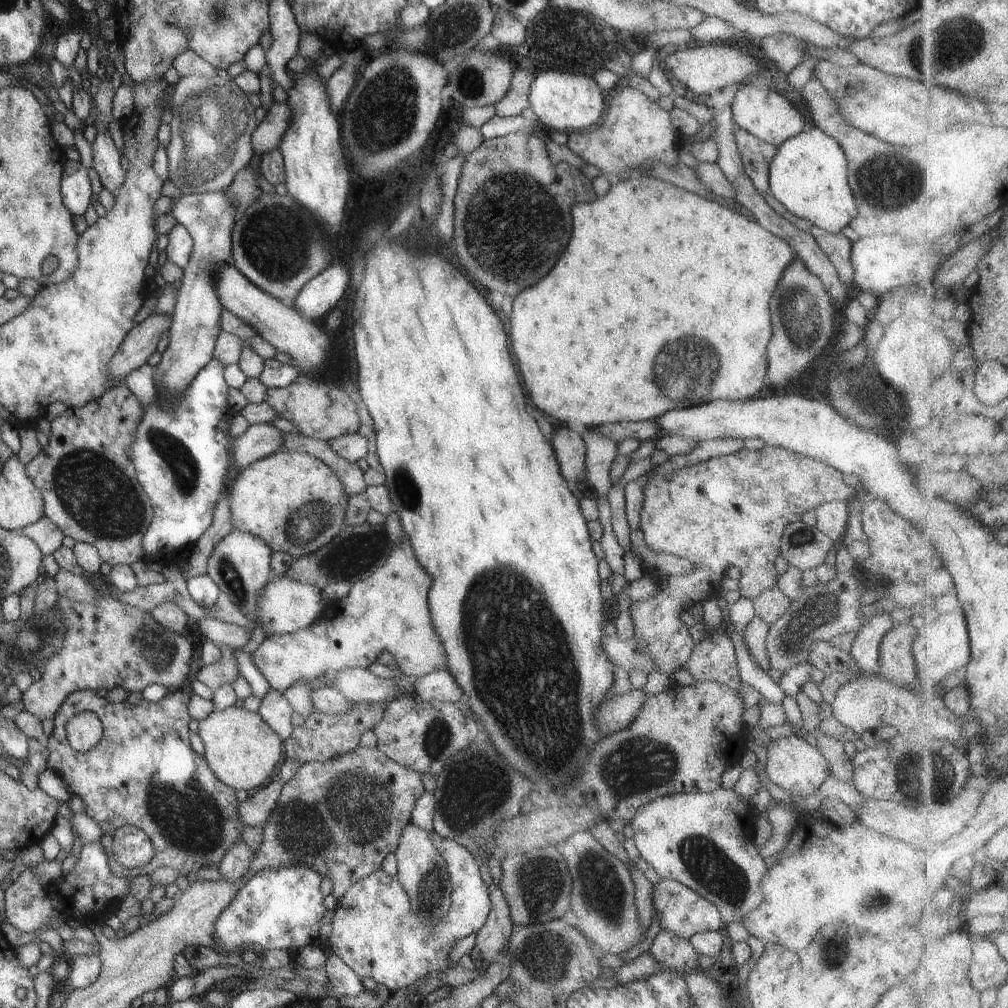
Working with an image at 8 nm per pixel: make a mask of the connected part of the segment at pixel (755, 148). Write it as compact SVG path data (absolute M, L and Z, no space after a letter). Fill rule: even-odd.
M735 127L733 133L745 174L751 179L755 190L760 195L765 195L768 190L769 162L777 147L741 128Z

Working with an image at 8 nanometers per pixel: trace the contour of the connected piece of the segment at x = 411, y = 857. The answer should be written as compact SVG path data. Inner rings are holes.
M406 824L399 834L399 840L394 850L396 856L397 870L395 880L405 890L411 912L417 914L419 922L427 928L437 926L437 922L447 914L451 906L451 885L449 864L441 856L441 850L433 846L431 833L417 828L415 824Z

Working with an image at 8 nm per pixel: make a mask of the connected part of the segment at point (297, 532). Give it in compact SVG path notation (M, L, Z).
M275 451L252 462L239 472L228 491L231 530L257 536L272 552L285 552L293 558L315 552L341 530L348 502L348 494L343 490L341 480L321 460L300 452Z

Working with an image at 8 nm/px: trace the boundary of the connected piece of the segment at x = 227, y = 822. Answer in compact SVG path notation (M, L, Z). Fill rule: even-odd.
M186 687L169 690L156 702L141 700L137 705L123 701L111 702L98 696L93 690L77 690L65 697L53 719L53 728L43 741L48 750L46 768L59 777L69 794L69 800L76 797L84 805L85 816L91 818L101 831L99 844L103 854L107 856L107 868L116 877L135 877L149 875L155 868L167 866L186 875L197 872L200 868L217 867L223 854L233 846L233 842L241 840L243 824L237 818L238 801L235 791L228 788L209 770L205 759L195 753L189 744L189 721L187 702L190 693ZM80 711L91 711L102 724L102 735L99 742L85 752L75 752L67 742L64 724L69 716ZM129 825L142 830L154 846L153 858L142 867L123 868L113 858L111 840L115 830Z

